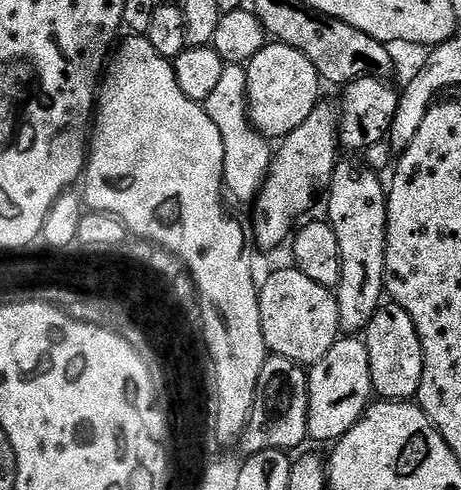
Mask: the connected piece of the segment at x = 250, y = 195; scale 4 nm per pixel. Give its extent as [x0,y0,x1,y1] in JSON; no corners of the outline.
[205,64,268,202]

